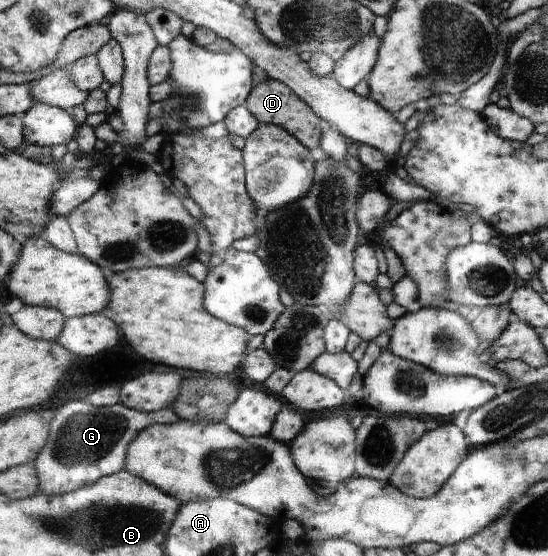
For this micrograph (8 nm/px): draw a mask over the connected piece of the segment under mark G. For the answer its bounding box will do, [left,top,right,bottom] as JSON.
[34,401,180,496]

